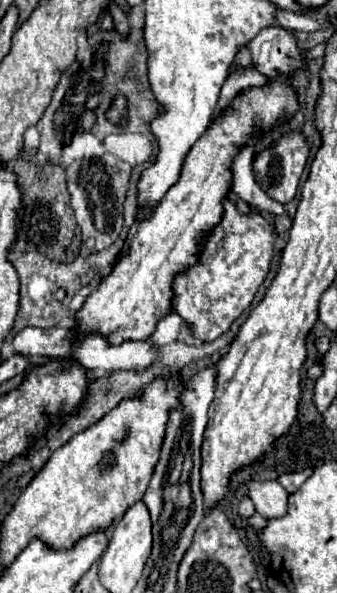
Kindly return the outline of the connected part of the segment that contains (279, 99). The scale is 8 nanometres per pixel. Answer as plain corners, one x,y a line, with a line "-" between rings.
285,78
271,80
265,88
247,88
233,100
223,118
217,118
187,154
177,184
169,188
151,218
137,226
129,254
113,266
113,272
101,280
99,288
77,310
79,332
99,332
113,344
151,336
157,320
171,310
173,278
197,262
205,232
221,220
221,200
231,188
229,166
237,150
249,140
251,132
267,130
279,120
293,116
295,110
297,96

